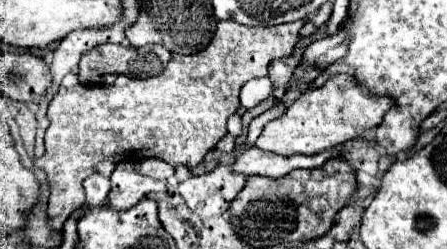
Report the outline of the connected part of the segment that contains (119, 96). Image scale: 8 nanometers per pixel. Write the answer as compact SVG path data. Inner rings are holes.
M234 19L220 21L216 27L216 33L206 49L194 55L178 55L174 53L166 69L148 79L118 75L114 85L78 85L72 89L60 87L50 103L50 127L44 137L46 153L42 159L34 161L34 167L40 167L48 177L50 187L50 199L48 199L48 225L54 233L62 233L64 221L80 207L84 205L84 191L82 181L96 173L96 165L100 161L112 161L112 163L134 163L134 159L142 161L148 157L162 159L176 165L196 167L204 155L216 147L216 143L228 133L226 121L228 117L240 107L238 93L244 83L256 77L268 75L268 65L272 59L280 59L292 53L298 31L304 25L304 21L284 23L276 27L244 27L236 23Z

